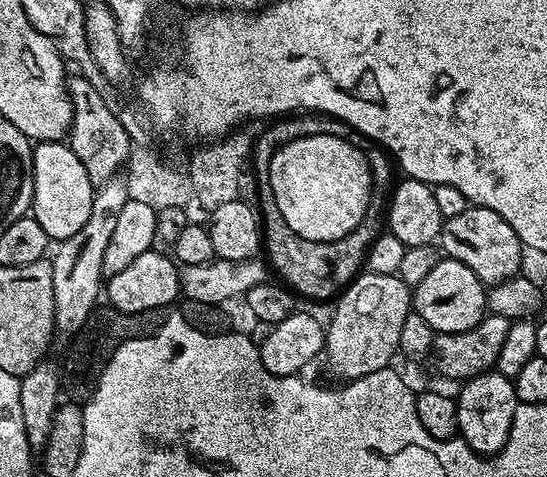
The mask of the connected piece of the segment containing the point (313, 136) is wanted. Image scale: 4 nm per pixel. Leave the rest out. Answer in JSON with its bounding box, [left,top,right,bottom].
[267,131,371,241]

